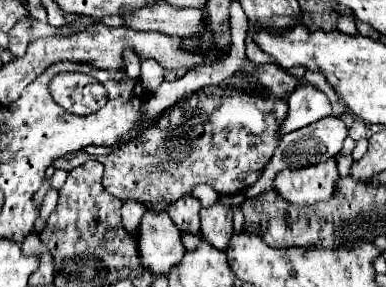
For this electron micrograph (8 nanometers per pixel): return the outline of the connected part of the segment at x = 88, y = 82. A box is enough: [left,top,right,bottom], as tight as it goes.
[51,73,107,115]

